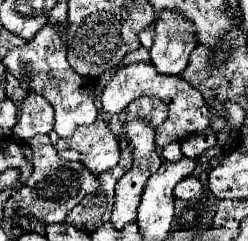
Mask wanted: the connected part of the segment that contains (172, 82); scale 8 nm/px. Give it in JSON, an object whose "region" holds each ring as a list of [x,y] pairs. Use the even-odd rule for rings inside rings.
{"region":[[[134,62],[120,68],[112,80],[102,90],[102,108],[108,114],[122,112],[133,100],[140,96],[158,96],[168,106],[168,118],[156,130],[156,146],[162,148],[170,142],[182,140],[190,134],[198,134],[210,126],[210,112],[206,108],[204,98],[198,94],[194,86],[184,82],[180,76],[166,76],[158,74],[150,62]]]}

